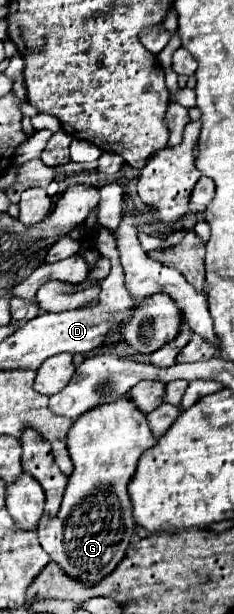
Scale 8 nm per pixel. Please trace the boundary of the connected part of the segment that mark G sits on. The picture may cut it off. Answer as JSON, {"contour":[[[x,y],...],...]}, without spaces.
{"contour":[[[127,398],[93,408],[71,426],[67,448],[75,470],[69,476],[61,510],[55,518],[43,516],[37,528],[43,550],[67,576],[77,580],[81,578],[83,582],[95,586],[123,560],[137,526],[131,514],[127,482],[135,474],[141,454],[153,444],[155,438],[147,426],[145,414],[141,414]]]}

